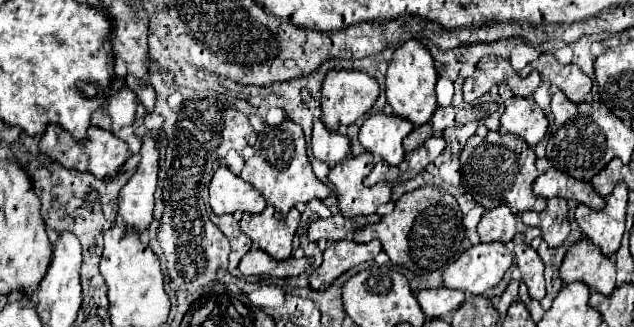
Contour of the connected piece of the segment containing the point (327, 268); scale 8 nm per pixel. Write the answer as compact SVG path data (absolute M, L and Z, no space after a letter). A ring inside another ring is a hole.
M352 240L328 242L324 250L324 262L320 264L318 270L310 274L312 290L322 290L324 286L330 286L340 274L344 274L346 270L360 262L372 260L380 250L382 244L378 240L372 240L368 244L358 244Z

